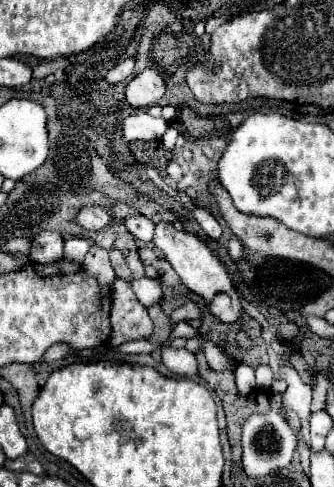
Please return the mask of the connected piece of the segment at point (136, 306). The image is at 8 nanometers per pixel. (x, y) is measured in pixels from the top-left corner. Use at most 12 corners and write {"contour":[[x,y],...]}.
{"contour":[[114,281],[110,345],[146,339],[140,305],[128,281]]}

